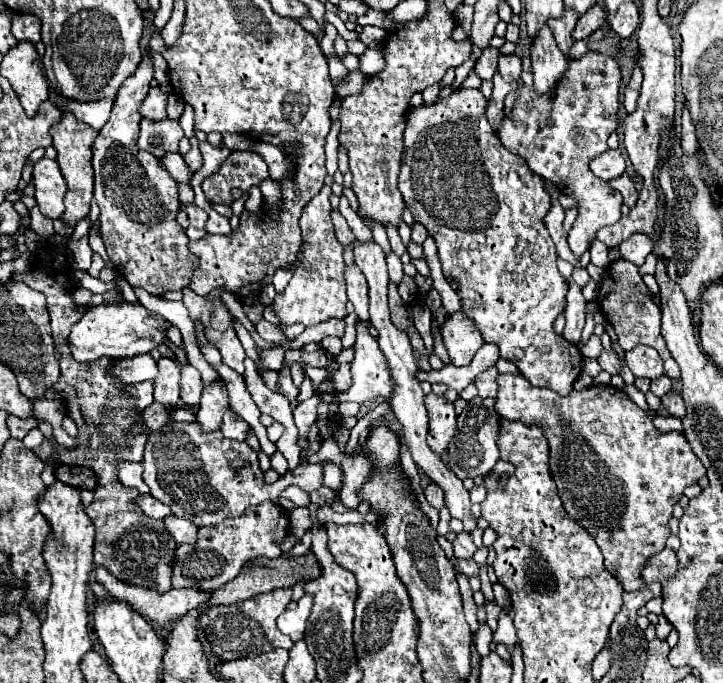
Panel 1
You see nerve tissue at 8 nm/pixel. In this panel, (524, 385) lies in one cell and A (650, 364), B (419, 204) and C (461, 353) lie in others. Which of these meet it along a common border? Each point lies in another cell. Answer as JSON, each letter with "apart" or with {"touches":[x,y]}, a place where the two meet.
{"A":"apart","B":{"touches":[544,386]},"C":"apart"}

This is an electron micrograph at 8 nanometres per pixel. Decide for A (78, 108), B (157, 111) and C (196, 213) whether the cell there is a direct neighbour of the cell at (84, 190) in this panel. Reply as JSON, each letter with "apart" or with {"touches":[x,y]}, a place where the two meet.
{"A":{"touches":[80,120]},"B":"apart","C":"apart"}

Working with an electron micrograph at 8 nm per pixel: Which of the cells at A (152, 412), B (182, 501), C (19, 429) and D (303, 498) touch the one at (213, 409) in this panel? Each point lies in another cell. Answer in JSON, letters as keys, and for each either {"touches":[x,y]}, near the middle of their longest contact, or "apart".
{"A":"apart","B":{"touches":[203,431]},"C":"apart","D":"apart"}

